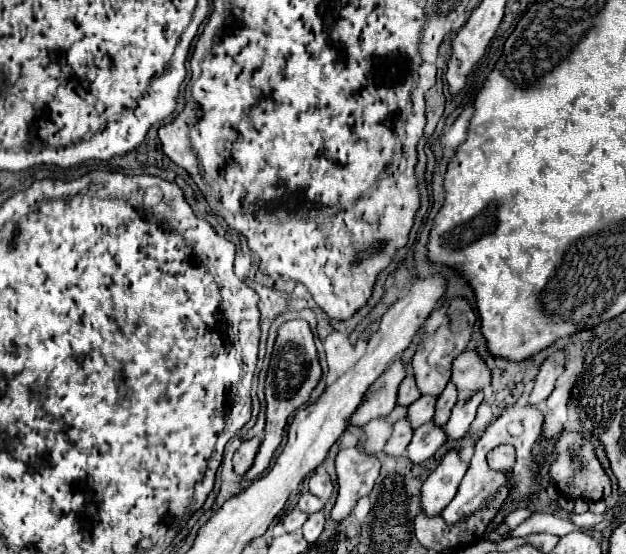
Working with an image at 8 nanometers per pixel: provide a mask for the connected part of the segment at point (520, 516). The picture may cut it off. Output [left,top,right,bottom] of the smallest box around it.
[504,510,532,529]

